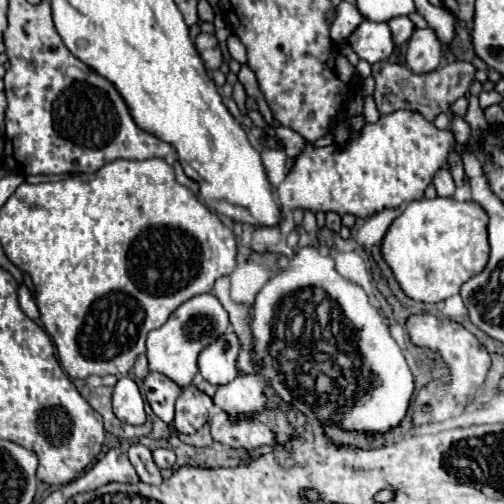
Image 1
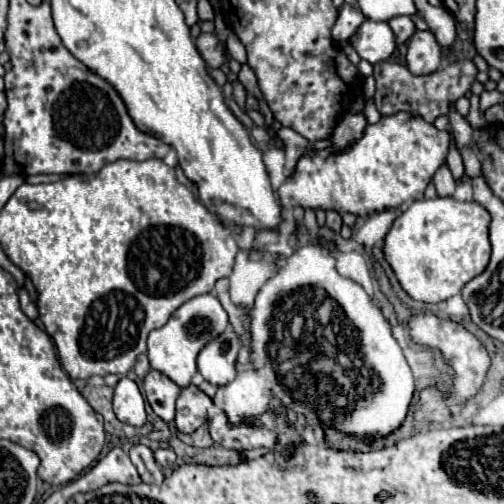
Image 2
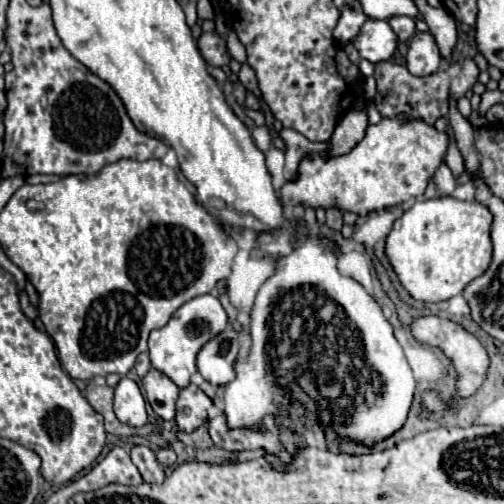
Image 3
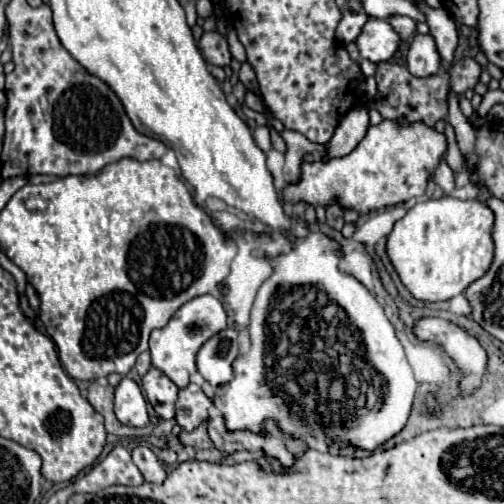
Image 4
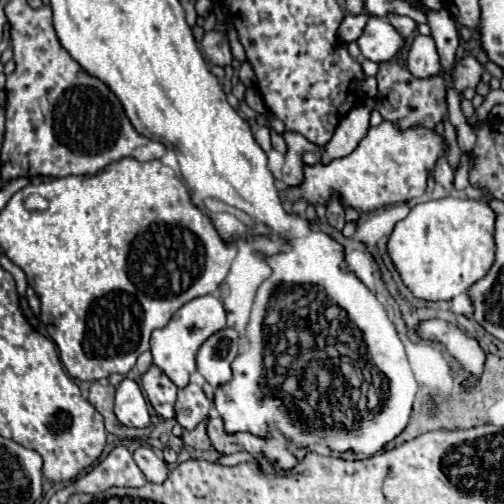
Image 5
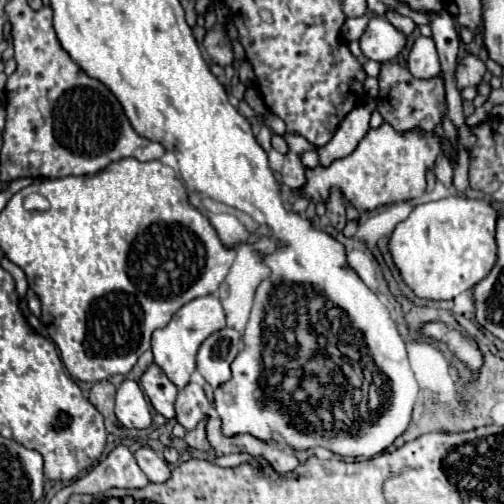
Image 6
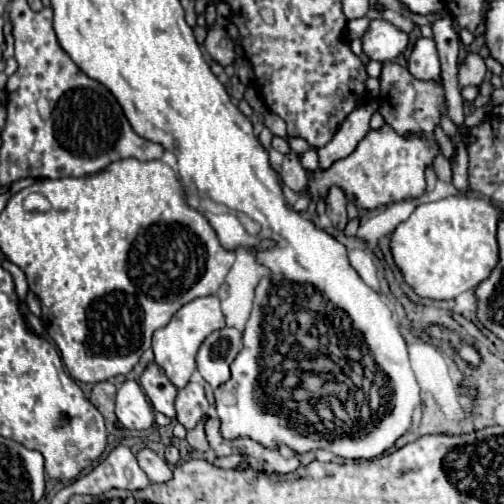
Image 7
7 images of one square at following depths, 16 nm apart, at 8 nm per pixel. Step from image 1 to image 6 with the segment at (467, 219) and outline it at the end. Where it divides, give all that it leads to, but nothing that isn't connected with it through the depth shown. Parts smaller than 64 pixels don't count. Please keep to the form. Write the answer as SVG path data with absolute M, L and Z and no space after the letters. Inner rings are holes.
M448 196L418 204L390 236L390 254L416 296L452 300L474 288L496 264L496 220L500 214L486 198Z

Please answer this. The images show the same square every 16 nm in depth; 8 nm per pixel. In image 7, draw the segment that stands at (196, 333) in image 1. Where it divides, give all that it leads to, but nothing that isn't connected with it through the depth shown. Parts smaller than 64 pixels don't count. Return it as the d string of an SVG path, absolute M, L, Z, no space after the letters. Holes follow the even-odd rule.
M204 296L204 298L196 298L188 304L184 304L174 316L172 320L154 332L152 338L152 350L154 350L154 360L156 364L160 364L168 376L168 380L176 386L176 388L184 388L192 376L192 372L196 370L196 352L200 348L200 344L204 342L204 338L214 332L224 328L224 316L220 310L220 300L218 296Z

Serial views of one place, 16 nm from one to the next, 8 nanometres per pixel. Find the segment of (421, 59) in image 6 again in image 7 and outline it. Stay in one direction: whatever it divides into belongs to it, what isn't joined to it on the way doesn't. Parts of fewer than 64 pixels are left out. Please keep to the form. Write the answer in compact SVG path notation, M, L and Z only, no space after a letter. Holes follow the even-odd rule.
M420 38L414 44L408 70L418 80L440 80L440 58L434 40Z

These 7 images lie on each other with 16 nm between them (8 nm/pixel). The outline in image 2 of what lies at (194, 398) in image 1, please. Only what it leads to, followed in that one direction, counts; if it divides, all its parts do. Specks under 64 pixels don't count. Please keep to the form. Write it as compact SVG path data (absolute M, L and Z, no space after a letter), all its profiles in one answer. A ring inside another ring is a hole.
M194 384L180 390L176 400L176 428L180 432L194 432L208 420L212 400Z

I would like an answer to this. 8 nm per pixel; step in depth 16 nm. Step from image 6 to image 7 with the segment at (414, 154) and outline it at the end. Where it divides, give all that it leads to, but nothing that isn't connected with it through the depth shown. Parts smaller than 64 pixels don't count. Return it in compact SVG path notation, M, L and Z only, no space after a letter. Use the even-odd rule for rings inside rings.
M388 126L378 132L370 130L348 158L334 162L330 170L316 170L314 174L310 174L308 192L314 200L318 200L318 196L326 196L330 186L340 186L346 196L352 196L356 200L356 206L360 210L372 210L406 198L422 198L424 168L432 164L436 154L438 146L428 148L420 136L402 138L396 136L396 132L392 132L392 128Z

